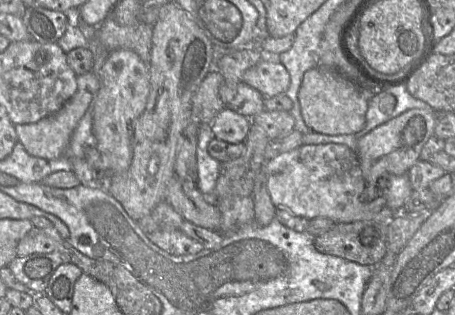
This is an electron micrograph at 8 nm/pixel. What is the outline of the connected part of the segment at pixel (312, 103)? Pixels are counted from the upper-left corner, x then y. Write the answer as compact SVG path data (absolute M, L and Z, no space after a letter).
M315 67L303 75L298 92L301 114L313 131L327 135L357 134L365 125L368 93L335 70Z

